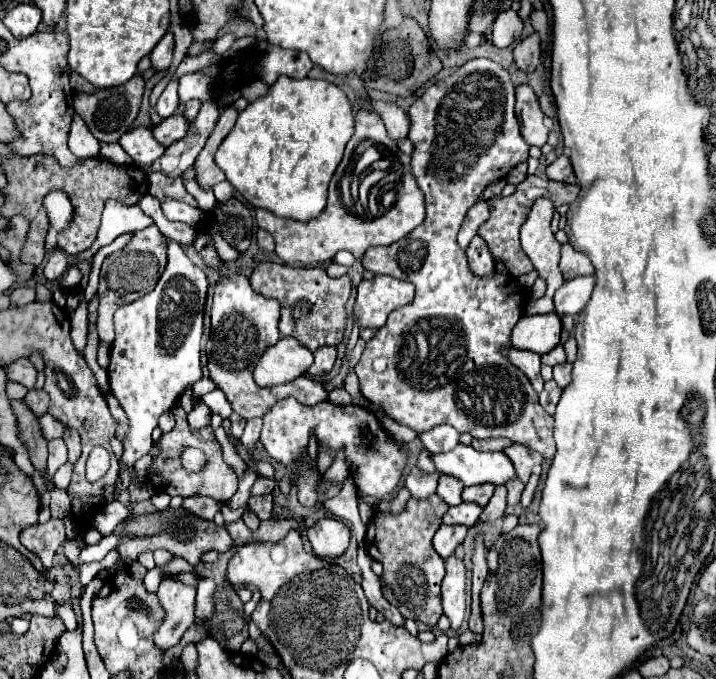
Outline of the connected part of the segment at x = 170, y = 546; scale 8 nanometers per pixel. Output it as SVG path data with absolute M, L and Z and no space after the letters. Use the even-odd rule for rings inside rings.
M165 508L153 514L133 514L127 518L125 526L119 532L119 544L117 544L117 552L119 558L127 564L133 564L137 554L147 552L147 550L157 550L163 548L167 552L171 552L173 556L181 556L185 558L191 566L195 566L195 562L199 562L199 556L203 552L209 550L217 550L217 552L227 552L233 546L233 538L229 536L229 532L225 530L225 526L217 526L215 522L207 522L201 520L199 516L187 512L185 508Z

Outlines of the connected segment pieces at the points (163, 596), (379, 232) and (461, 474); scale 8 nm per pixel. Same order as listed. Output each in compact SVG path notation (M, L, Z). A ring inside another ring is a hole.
M167 578L161 582L157 590L157 598L161 608L165 610L165 618L163 618L163 624L155 630L155 636L153 636L155 648L167 650L179 644L185 630L193 626L195 592L197 592L195 586L187 586L177 580Z
M359 110L355 114L355 134L353 138L349 140L349 144L346 145L344 150L343 162L340 162L336 169L334 176L332 177L328 187L327 208L323 210L323 214L319 214L315 220L309 220L309 222L297 222L297 220L289 220L289 218L277 218L273 216L269 210L255 210L255 220L257 220L257 226L267 230L269 234L273 234L275 238L275 254L285 262L285 264L301 264L301 266L311 266L311 264L323 264L327 260L333 260L333 256L339 252L339 250L349 250L355 258L363 258L365 250L371 248L371 246L389 246L401 238L405 238L413 228L417 228L423 220L425 220L425 200L423 200L423 192L421 188L417 186L413 174L411 174L411 168L409 168L409 156L403 154L399 148L397 148L397 142L391 140L387 136L387 130L381 122L381 118L371 112L371 110ZM361 140L371 140L375 142L377 146L383 146L387 150L391 150L401 166L403 166L403 178L401 178L401 190L397 190L397 196L395 200L389 204L389 206L383 206L379 204L379 212L371 212L371 210L365 210L361 206L361 202L357 200L357 196L351 196L351 198L341 198L341 186L339 181L343 176L343 170L347 166L347 158L349 158L349 152L355 150L355 146L361 142Z
M457 444L451 452L435 454L433 462L439 472L459 478L465 486L485 482L503 486L515 478L515 468L503 452L477 452L463 444Z

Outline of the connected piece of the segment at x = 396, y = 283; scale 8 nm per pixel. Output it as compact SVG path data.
M375 276L371 280L361 280L355 298L355 318L361 328L381 328L387 316L407 306L415 296L415 286L407 280L393 276Z

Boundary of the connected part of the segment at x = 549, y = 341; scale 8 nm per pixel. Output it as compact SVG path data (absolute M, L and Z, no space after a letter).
M557 314L523 316L513 328L511 342L513 348L547 354L559 344L559 334L561 334L561 320Z

